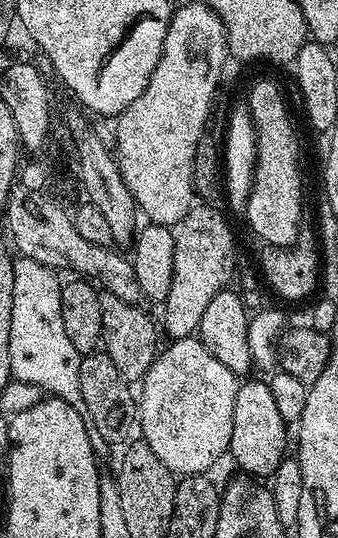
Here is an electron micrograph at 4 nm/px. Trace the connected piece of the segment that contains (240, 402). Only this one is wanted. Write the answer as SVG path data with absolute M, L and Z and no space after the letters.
M251 377L246 381L240 382L237 389L233 406L233 431L229 455L235 458L236 465L243 470L240 472L246 473L251 477L260 477L259 475L270 477L288 454L287 431L289 431L289 425L283 420L281 413L277 413L277 405L273 401L273 393L269 393L269 382L255 378Z

